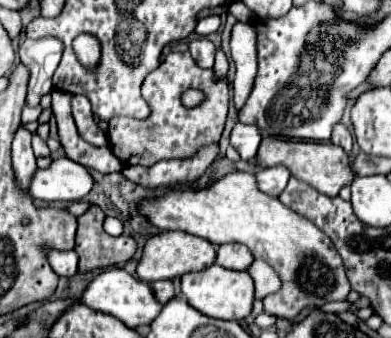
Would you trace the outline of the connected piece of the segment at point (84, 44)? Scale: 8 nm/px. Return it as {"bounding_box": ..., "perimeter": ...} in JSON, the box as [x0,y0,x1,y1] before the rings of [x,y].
{"bounding_box":[73,34,101,70],"perimeter":[[[90,34],[78,35],[73,43],[73,52],[77,54],[79,62],[87,68],[87,70],[95,70],[101,58],[101,46],[98,39]]]}

